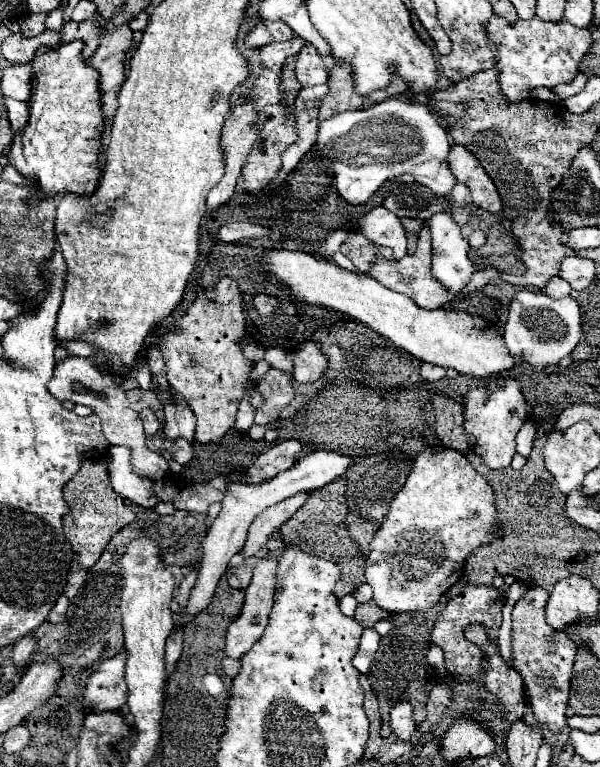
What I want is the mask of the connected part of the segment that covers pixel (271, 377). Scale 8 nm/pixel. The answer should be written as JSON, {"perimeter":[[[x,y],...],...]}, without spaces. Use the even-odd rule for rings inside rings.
{"perimeter":[[[269,368],[265,376],[259,380],[257,390],[263,394],[265,404],[255,412],[255,424],[271,424],[279,418],[279,412],[289,406],[293,400],[293,384],[291,384],[291,374],[283,370]]]}

